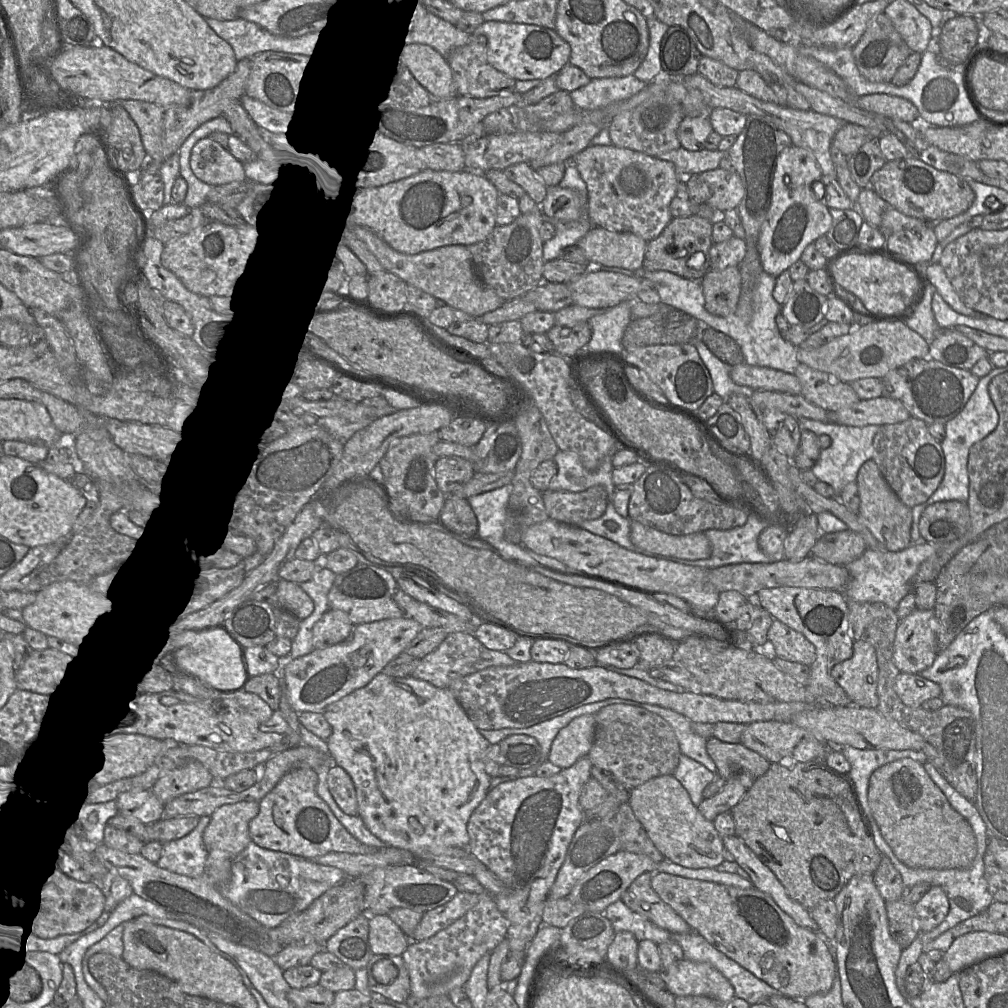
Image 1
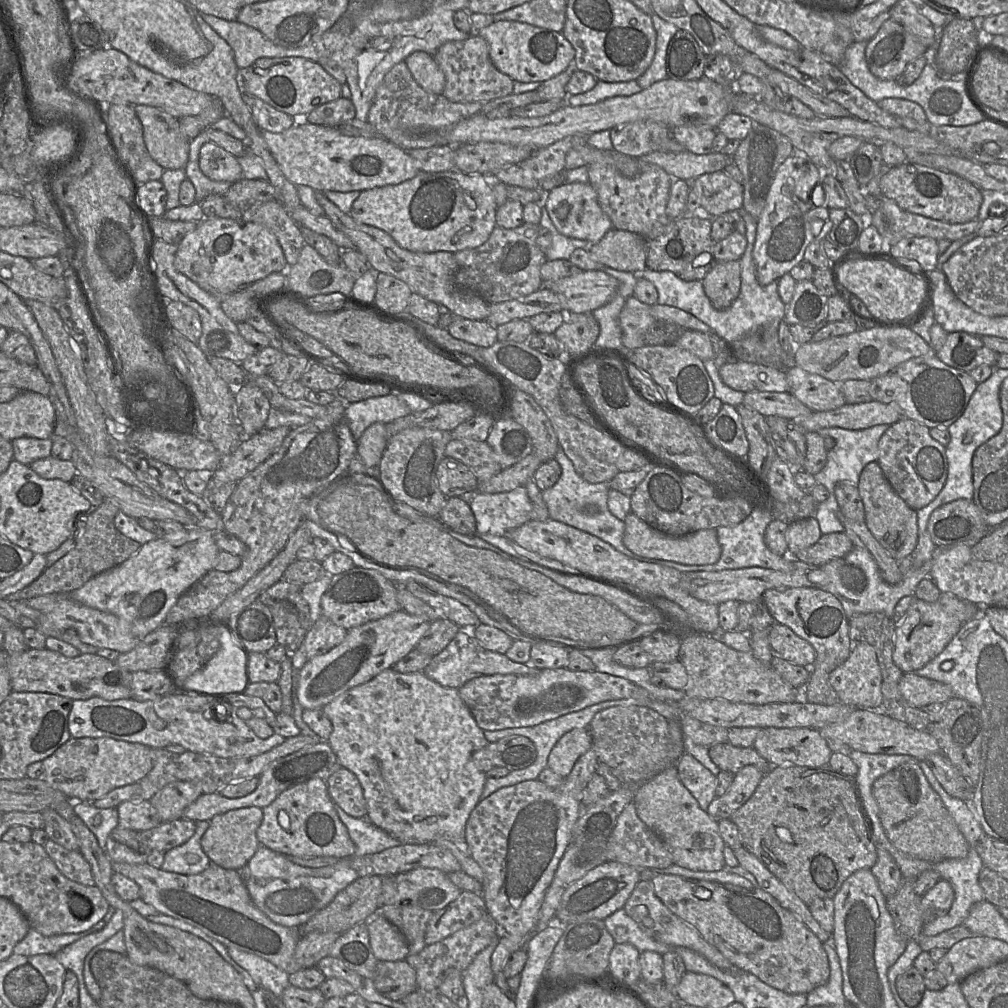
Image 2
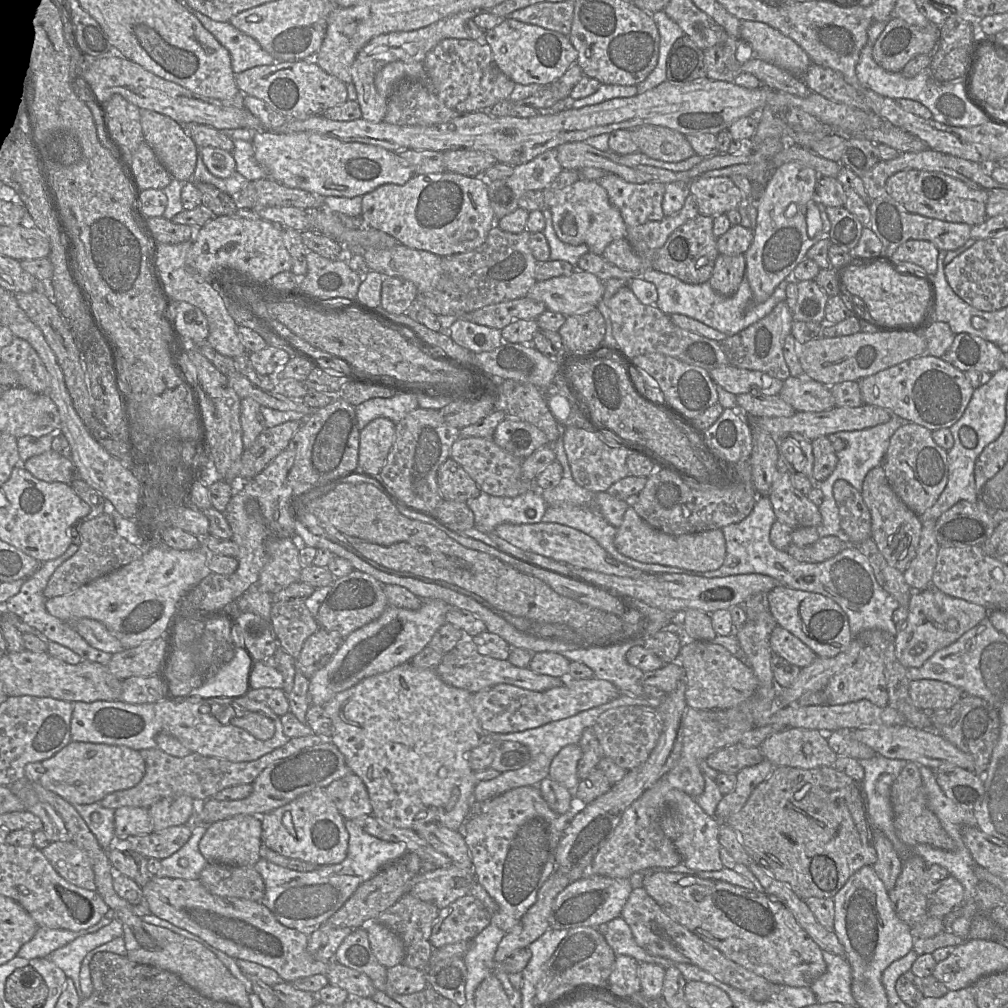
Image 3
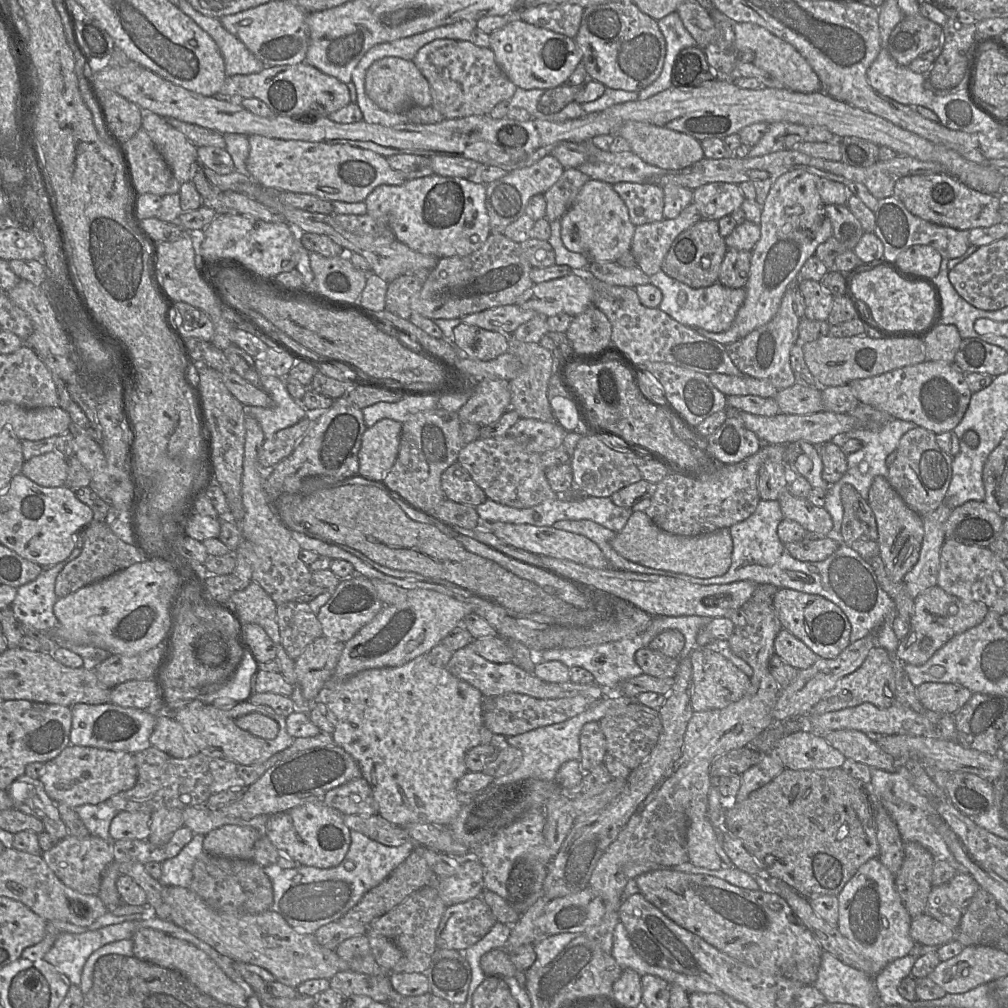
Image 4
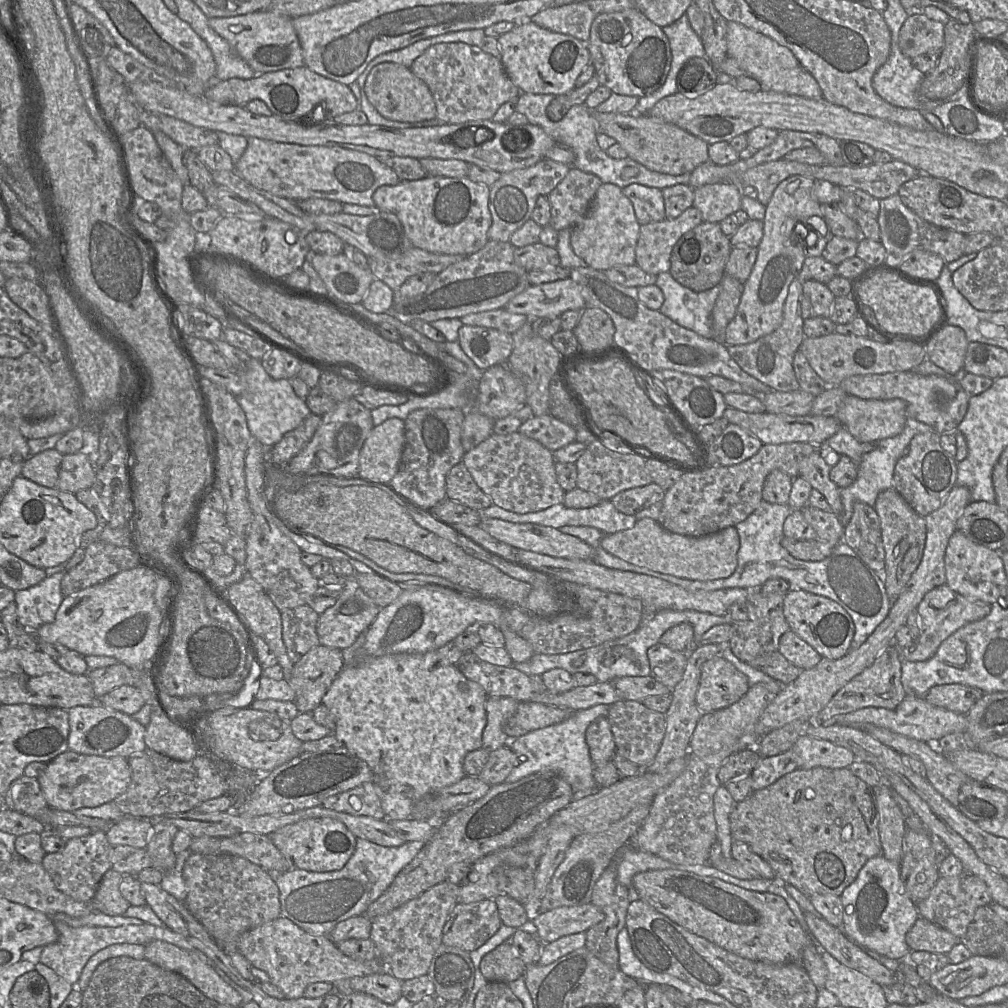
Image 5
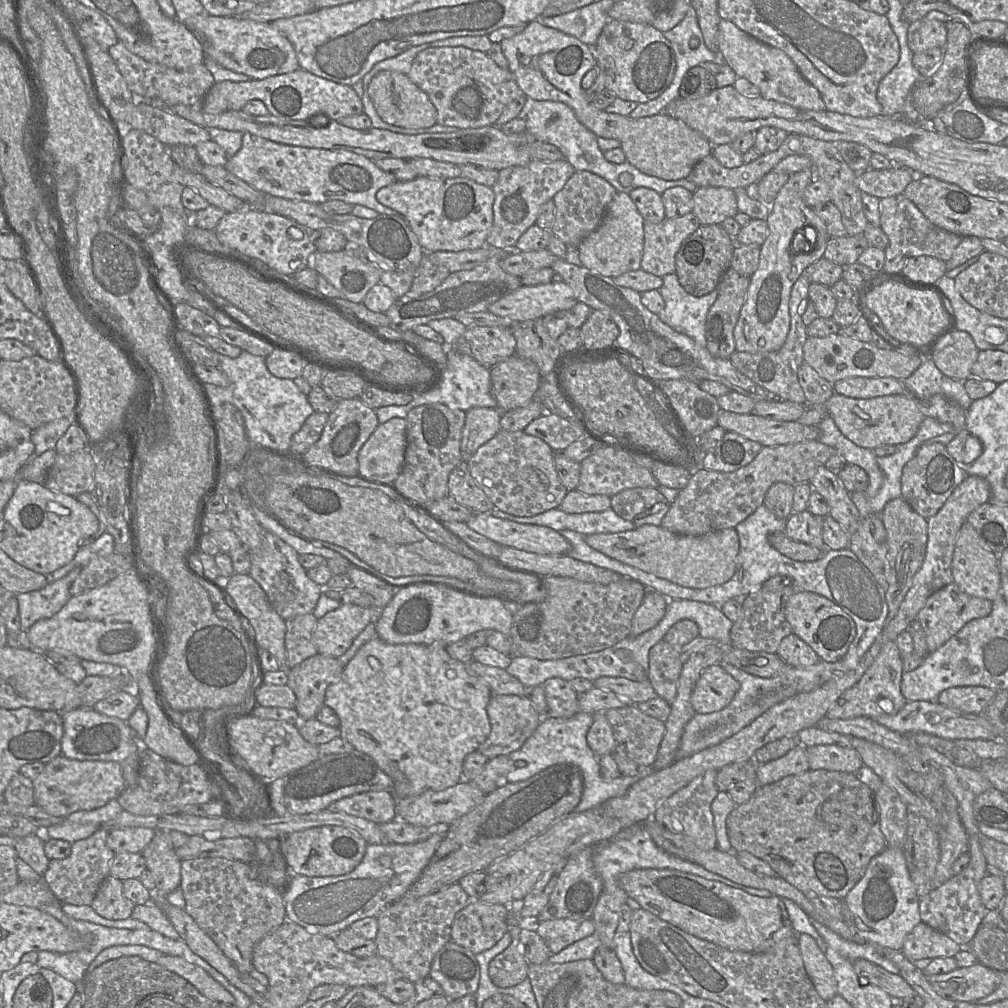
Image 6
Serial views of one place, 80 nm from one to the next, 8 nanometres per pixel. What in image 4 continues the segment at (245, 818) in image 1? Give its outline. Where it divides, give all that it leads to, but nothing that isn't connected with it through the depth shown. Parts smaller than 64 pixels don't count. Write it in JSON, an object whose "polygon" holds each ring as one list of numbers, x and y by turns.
{"polygon":[[224,825,210,831,203,840,208,855,253,860,255,842,262,831,251,826]]}

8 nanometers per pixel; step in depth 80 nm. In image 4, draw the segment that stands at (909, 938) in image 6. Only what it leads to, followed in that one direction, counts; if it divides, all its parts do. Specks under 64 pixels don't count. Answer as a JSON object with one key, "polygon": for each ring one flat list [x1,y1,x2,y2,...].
{"polygon":[[928,914,912,918,910,935,918,945,940,947,955,940,955,930]]}

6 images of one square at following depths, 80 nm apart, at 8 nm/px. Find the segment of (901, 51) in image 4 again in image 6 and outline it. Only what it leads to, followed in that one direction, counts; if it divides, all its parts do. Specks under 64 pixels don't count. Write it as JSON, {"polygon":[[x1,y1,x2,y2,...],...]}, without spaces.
{"polygon":[[926,17,908,26,907,42,910,50,916,54,931,48,944,48,947,42,945,23]]}

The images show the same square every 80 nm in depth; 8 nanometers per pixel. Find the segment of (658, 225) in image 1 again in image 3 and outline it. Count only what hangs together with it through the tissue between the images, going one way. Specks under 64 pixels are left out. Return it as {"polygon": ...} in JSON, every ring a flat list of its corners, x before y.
{"polygon":[[611,173,597,181,607,192,627,228,661,221,665,216,662,202,666,184,660,182,630,183]]}

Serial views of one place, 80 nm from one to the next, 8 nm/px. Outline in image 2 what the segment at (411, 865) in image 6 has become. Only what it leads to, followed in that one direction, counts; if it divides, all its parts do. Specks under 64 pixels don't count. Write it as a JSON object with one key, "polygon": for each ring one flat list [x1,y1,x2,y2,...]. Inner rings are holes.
{"polygon":[[334,803,335,810,348,829,349,836,356,846,354,855,363,856,382,852,401,845,399,840,371,824,366,818,355,818,345,813],[261,844,249,862,237,871,241,873,255,906,273,922,289,928,298,928,306,923,340,891,360,878,354,869,340,864,319,868,300,866]]}

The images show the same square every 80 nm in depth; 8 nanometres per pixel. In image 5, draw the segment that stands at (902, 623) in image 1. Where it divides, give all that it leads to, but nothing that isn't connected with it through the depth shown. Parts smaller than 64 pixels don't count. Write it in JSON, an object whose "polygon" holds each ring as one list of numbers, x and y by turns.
{"polygon":[[945,584,930,590,925,594,916,608,920,622,919,636,916,639,912,639,907,646,900,649,901,659,909,662,930,659,946,638,964,625,986,617,990,609,990,604,966,598,954,592]]}

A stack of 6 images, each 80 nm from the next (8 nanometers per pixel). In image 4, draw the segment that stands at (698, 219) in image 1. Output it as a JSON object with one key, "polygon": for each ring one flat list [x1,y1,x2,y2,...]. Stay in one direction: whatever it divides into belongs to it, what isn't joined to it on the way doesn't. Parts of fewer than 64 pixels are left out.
{"polygon":[[701,219,672,242,661,271,691,288,708,287,718,282,721,263,727,250,725,240,719,233,718,221]]}

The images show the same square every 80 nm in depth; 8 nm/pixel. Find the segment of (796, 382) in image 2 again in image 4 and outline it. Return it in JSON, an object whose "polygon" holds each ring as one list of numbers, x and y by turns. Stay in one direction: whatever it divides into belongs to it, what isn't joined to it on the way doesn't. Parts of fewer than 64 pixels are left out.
{"polygon":[[795,383,778,390,774,399,783,414,806,415,823,411,822,388,805,387]]}

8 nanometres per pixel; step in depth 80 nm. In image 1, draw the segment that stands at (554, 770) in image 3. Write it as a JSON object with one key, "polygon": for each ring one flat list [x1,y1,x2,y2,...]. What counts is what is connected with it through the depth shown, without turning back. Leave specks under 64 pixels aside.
{"polygon":[[585,714,573,719,555,737,548,760,561,769,571,767,590,752,595,730,595,715]]}

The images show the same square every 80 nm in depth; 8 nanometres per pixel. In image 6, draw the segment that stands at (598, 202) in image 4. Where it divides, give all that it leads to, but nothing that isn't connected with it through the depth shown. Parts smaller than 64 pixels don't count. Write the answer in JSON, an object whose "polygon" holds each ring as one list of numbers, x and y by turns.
{"polygon":[[617,191,607,207,599,227,577,246,582,265,611,278,640,269,644,245,643,226,644,219,629,195]]}

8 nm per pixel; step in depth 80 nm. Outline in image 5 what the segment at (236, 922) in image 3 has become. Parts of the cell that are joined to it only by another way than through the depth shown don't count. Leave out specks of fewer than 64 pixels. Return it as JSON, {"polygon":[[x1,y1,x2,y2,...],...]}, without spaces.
{"polygon":[[278,917,243,933,238,941,239,952,269,977,287,999,304,997,306,988,316,982,330,982,367,976,387,971,379,959,358,961,342,953,328,935,313,935,293,921]]}

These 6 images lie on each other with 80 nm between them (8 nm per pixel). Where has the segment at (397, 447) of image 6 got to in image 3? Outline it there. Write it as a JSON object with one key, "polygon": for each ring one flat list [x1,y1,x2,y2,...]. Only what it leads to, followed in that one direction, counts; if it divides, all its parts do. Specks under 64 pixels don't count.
{"polygon":[[379,417,360,431,358,467,375,479,384,467,394,444,395,428,396,424,392,420]]}

